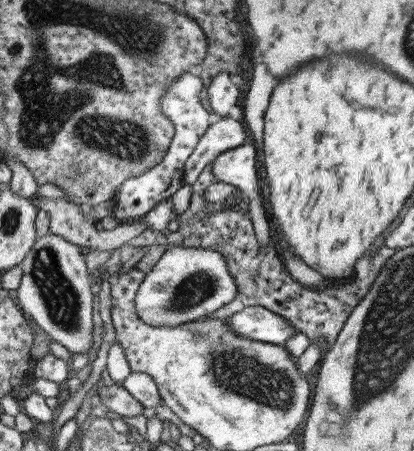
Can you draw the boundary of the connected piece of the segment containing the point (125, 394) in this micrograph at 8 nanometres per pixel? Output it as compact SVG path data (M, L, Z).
M120 384L113 386L97 386L100 402L109 408L109 412L117 417L138 417L144 412L144 405L136 400L126 389Z

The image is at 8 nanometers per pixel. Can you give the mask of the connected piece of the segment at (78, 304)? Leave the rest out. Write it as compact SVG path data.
M48 232L37 239L21 262L23 276L17 288L20 308L74 357L80 354L90 356L94 346L94 294L90 287L85 255L86 249L58 234Z

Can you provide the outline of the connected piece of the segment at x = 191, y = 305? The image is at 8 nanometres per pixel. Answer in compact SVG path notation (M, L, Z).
M170 245L152 270L146 273L135 299L138 317L149 326L171 328L178 324L196 321L226 307L238 297L238 283L232 277L228 263L220 251L200 247Z

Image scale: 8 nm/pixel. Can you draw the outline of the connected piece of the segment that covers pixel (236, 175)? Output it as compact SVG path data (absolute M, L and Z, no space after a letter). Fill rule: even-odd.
M242 144L238 148L226 150L211 163L212 173L219 182L232 184L248 201L250 220L254 222L256 238L262 245L268 245L271 237L270 224L262 207L262 188L258 178L256 147Z

